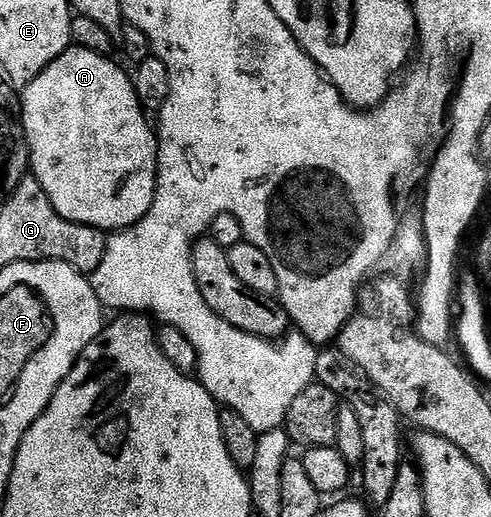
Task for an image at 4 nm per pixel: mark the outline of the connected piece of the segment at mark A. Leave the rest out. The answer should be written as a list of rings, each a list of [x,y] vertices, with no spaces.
[[[71,46],[63,55],[56,57],[56,61],[49,63],[24,88],[20,95],[22,127],[26,130],[26,143],[30,146],[30,166],[33,178],[40,181],[44,193],[48,193],[48,201],[52,201],[52,205],[56,209],[56,213],[60,213],[60,217],[64,217],[68,221],[76,221],[84,225],[98,227],[107,233],[123,231],[126,227],[136,225],[136,221],[140,221],[144,217],[144,213],[148,213],[148,209],[152,209],[152,201],[156,193],[156,185],[158,184],[158,136],[151,120],[150,123],[146,120],[148,118],[146,108],[143,107],[136,97],[136,89],[134,88],[131,72],[129,70],[125,71],[120,64],[113,63],[112,60],[113,58],[110,55],[92,53],[83,47]]]

